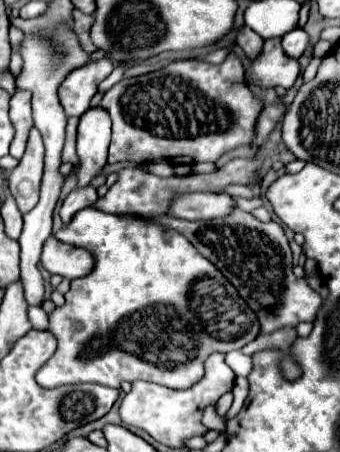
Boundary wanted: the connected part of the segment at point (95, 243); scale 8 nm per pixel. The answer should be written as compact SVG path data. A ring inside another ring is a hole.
M88 207L76 213L70 225L62 227L56 237L74 247L90 249L96 257L96 269L86 277L74 279L70 291L64 295L66 305L56 307L50 313L50 331L58 341L58 349L36 375L36 381L42 387L50 389L70 383L100 383L118 389L120 381L142 379L172 389L188 389L204 377L204 361L212 353L242 349L260 331L256 315L238 295L234 285L228 283L226 277L174 229L164 229L146 217L118 217L96 207ZM178 317L186 321L186 327L162 327L178 325Z

